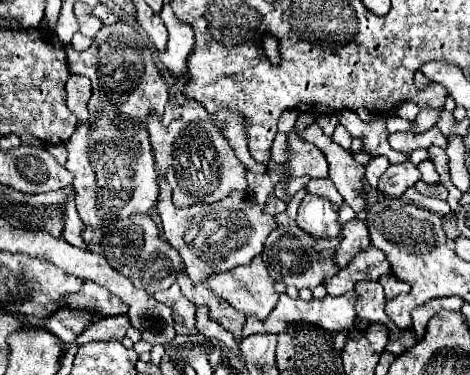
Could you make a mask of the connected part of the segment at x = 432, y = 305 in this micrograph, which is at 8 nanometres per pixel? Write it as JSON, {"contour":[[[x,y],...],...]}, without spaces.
{"contour":[[[434,299],[434,301],[428,301],[426,305],[420,305],[418,309],[414,309],[412,319],[414,319],[414,331],[416,331],[418,341],[424,339],[426,323],[428,323],[428,321],[430,321],[430,319],[440,311],[440,309],[444,309],[444,307],[440,307],[440,305],[444,305],[444,303],[440,303],[438,299]]]}

